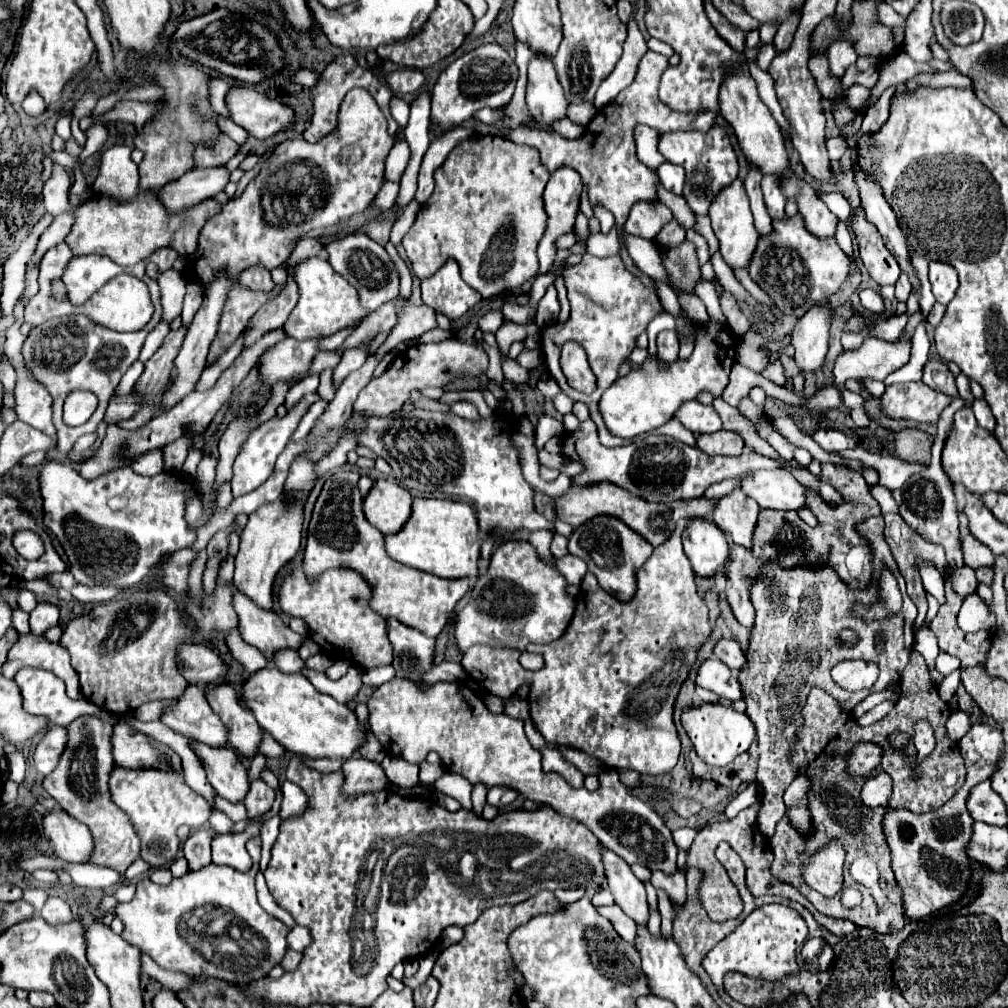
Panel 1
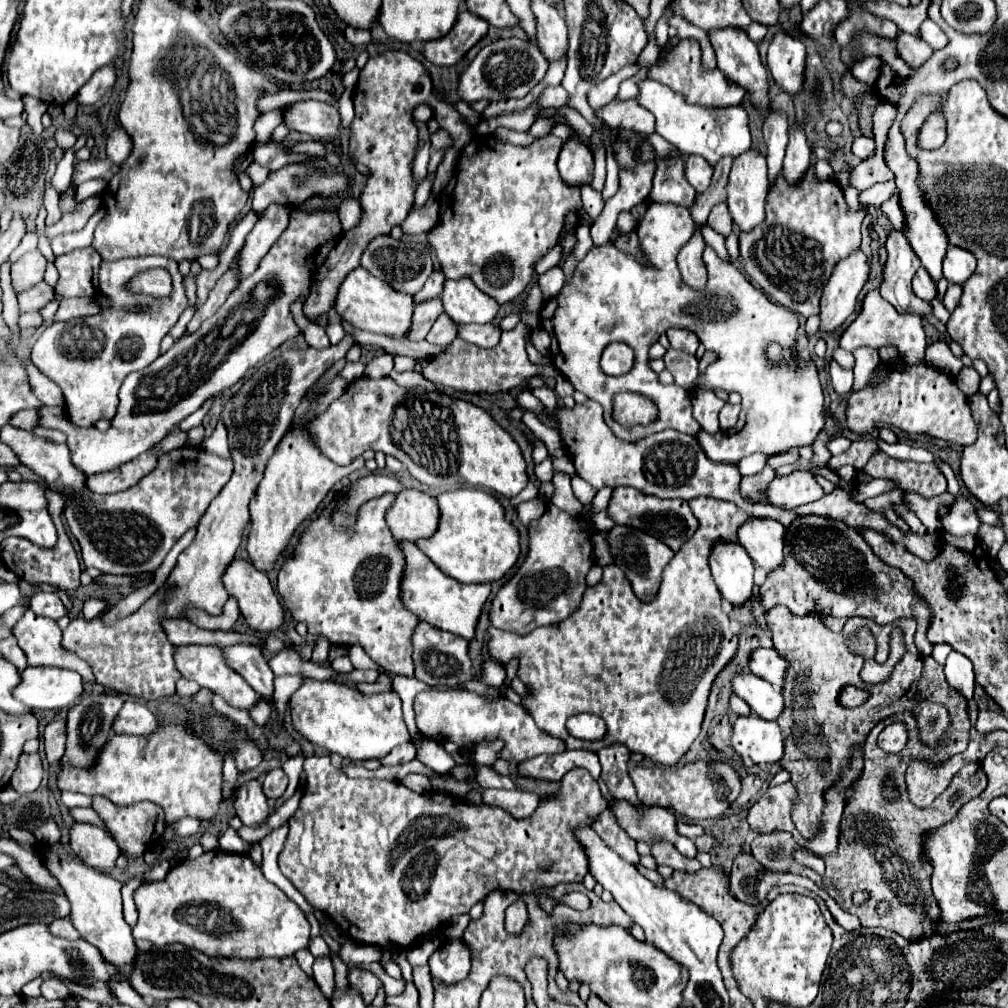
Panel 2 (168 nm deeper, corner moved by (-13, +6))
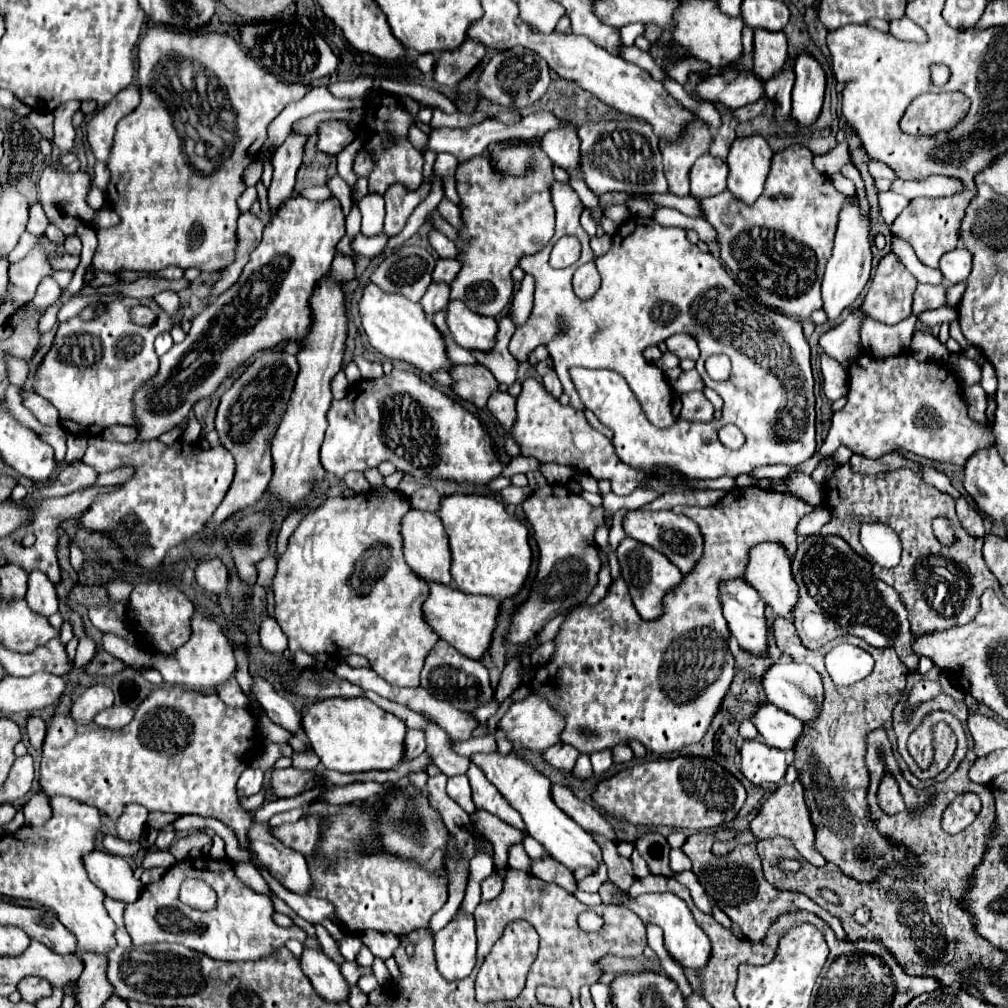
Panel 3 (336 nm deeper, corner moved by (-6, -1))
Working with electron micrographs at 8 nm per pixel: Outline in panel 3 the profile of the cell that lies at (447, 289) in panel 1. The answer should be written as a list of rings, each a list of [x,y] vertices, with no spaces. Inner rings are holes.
[[[450,301],[446,307],[446,323],[452,333],[452,339],[464,349],[488,351],[494,345],[496,321],[494,317],[482,317],[460,301]]]

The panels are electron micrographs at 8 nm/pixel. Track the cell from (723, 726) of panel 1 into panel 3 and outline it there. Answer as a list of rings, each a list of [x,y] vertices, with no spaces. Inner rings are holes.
[[[748,739],[742,743],[740,749],[742,755],[742,775],[750,779],[754,785],[774,787],[786,773],[786,753],[774,747],[768,747],[766,743],[760,743],[756,739]]]

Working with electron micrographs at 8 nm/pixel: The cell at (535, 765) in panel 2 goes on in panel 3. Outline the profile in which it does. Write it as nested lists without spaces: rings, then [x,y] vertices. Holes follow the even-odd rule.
[[[556,743],[554,747],[550,747],[550,749],[546,749],[546,751],[542,753],[544,761],[546,761],[550,767],[560,769],[560,771],[566,771],[566,773],[570,773],[570,771],[574,769],[574,763],[576,763],[578,755],[580,755],[580,753],[578,753],[574,747],[564,745],[564,743]]]

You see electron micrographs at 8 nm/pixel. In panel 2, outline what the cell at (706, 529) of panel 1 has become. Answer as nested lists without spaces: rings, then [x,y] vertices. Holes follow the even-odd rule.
[[[715,544],[711,572],[723,598],[733,606],[745,606],[753,596],[753,562],[741,544]]]

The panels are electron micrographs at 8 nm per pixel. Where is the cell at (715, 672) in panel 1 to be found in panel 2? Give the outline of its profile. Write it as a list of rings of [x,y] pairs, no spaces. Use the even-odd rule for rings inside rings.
[[[741,672],[733,678],[733,688],[739,698],[743,698],[755,714],[763,720],[777,720],[785,708],[781,690],[775,690],[765,680],[757,678],[751,672]]]

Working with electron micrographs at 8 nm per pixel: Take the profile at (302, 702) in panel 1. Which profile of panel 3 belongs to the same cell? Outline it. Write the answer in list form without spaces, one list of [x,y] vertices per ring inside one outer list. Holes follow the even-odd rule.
[[[324,699],[302,711],[302,729],[310,747],[326,769],[340,773],[392,769],[402,761],[406,725],[396,715],[380,709],[370,699]]]

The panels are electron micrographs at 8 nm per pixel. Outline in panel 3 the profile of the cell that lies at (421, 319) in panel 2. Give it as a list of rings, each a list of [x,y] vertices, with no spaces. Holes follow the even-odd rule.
[[[432,283],[426,291],[426,295],[420,299],[420,305],[424,307],[424,313],[428,317],[432,317],[434,313],[446,309],[446,303],[448,303],[448,293],[450,293],[450,287],[446,283]]]

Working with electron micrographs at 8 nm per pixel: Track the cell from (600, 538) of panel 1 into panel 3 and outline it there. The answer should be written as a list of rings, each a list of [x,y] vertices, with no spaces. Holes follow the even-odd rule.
[[[630,537],[620,541],[620,547],[618,547],[616,553],[618,553],[620,571],[622,571],[620,575],[628,583],[628,589],[630,589],[630,595],[634,599],[636,611],[644,619],[656,619],[658,615],[662,615],[662,597],[664,597],[664,593],[668,589],[672,589],[682,579],[682,573],[678,571],[678,567],[672,565],[656,549],[652,549],[652,547],[644,545],[644,543],[638,543],[638,541],[630,539]]]

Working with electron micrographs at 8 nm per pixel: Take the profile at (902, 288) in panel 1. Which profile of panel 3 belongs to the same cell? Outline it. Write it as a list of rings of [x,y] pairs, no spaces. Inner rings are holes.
[[[918,285],[914,291],[914,313],[942,307],[946,303],[946,291],[942,285]]]

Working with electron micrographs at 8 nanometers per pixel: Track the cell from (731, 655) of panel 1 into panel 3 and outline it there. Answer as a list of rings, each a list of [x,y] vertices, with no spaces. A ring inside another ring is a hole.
[[[774,663],[772,667],[766,669],[766,673],[762,675],[762,687],[766,691],[766,697],[772,705],[792,713],[794,717],[798,717],[802,723],[814,719],[820,711],[822,705],[822,681],[820,675],[816,673],[814,667],[804,665],[804,663]]]

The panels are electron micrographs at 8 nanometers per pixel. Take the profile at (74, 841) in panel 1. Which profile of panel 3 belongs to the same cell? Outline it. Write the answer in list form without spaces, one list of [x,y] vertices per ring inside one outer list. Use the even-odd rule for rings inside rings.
[[[94,849],[82,859],[84,869],[92,883],[96,883],[108,897],[132,903],[140,897],[142,883],[134,879],[126,859],[108,851]]]

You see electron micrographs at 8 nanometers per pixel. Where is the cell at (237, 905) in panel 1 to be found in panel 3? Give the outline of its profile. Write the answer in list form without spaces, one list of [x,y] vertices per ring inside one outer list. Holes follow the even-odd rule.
[[[184,859],[174,863],[160,881],[150,883],[142,889],[140,899],[126,907],[126,931],[132,937],[134,945],[152,945],[152,943],[180,943],[188,949],[204,953],[212,959],[222,961],[256,961],[264,959],[270,953],[278,951],[290,939],[298,939],[304,944],[306,931],[300,927],[280,927],[274,923],[274,903],[254,893],[246,887],[234,873],[234,867],[228,859]],[[184,879],[202,879],[218,895],[218,905],[212,911],[192,909],[178,899],[178,891]]]

